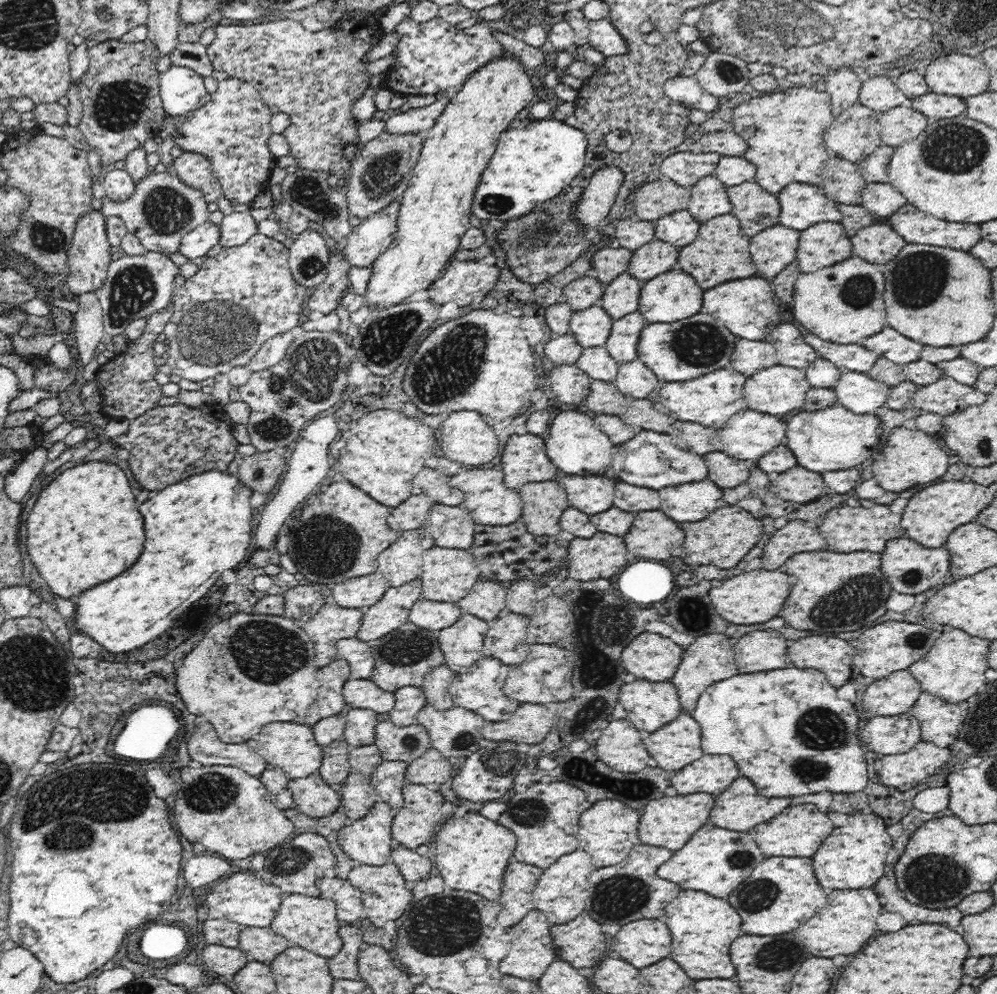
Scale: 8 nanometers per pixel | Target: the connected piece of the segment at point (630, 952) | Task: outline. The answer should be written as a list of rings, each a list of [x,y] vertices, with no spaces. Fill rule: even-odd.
[[[642,919],[621,926],[613,942],[615,956],[644,969],[670,956],[672,938],[662,920]]]

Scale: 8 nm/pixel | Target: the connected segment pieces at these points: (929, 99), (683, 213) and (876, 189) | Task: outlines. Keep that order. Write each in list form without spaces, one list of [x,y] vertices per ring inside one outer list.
[[[932,92],[914,97],[908,105],[927,116],[929,121],[957,117],[964,114],[967,107],[964,98]]]
[[[688,209],[677,210],[655,221],[655,238],[681,248],[698,236],[700,226]]]
[[[889,182],[867,183],[863,190],[862,205],[876,216],[890,216],[907,203],[907,198]]]

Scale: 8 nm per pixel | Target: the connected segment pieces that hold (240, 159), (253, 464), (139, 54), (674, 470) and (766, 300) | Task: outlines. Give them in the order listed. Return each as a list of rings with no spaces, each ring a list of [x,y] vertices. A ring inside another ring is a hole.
[[[239,78],[218,82],[217,90],[203,106],[193,110],[192,118],[179,120],[172,144],[182,153],[202,155],[210,161],[223,196],[232,204],[252,204],[260,192],[268,191],[272,170],[277,166],[268,141],[274,132],[270,122],[274,111],[264,104],[258,89]]]
[[[270,450],[256,451],[251,456],[245,457],[234,465],[238,470],[238,477],[244,485],[252,491],[268,495],[280,482],[280,476],[287,470],[287,462],[283,451]]]
[[[112,39],[93,48],[87,49],[90,58],[88,72],[80,78],[77,85],[83,104],[83,117],[80,120],[80,132],[92,149],[100,154],[102,166],[111,167],[118,160],[125,160],[133,149],[142,149],[144,142],[159,133],[167,114],[162,106],[159,89],[159,74],[157,63],[161,57],[158,47],[153,40],[145,39],[142,42],[124,42]]]
[[[641,429],[628,442],[615,445],[611,476],[620,476],[622,482],[632,484],[632,486],[644,486],[644,488],[658,491],[666,486],[702,482],[708,476],[708,466],[703,456],[690,454],[686,448],[674,446],[672,442],[668,442],[671,436],[671,434],[658,434],[658,431]]]
[[[744,278],[744,280],[726,282],[722,286],[708,290],[704,294],[704,312],[722,320],[724,326],[740,338],[764,341],[774,327],[772,324],[776,322],[778,306],[774,302],[774,292],[766,280]]]

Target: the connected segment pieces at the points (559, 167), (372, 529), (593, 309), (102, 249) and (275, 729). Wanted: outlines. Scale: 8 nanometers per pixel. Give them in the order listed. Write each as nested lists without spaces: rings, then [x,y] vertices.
[[[558,119],[527,121],[517,130],[506,130],[498,139],[498,148],[492,155],[488,166],[484,169],[478,188],[472,200],[471,214],[482,222],[489,220],[506,221],[528,214],[536,204],[542,204],[560,194],[564,186],[568,186],[585,167],[587,137],[582,130],[570,126],[569,122]]]
[[[331,481],[330,485],[331,490],[327,493],[309,498],[300,516],[291,521],[288,534],[287,553],[297,566],[301,579],[312,585],[332,585],[378,572],[378,555],[401,535],[387,524],[392,508],[374,502],[350,482]]]
[[[600,304],[575,311],[569,322],[569,329],[583,348],[605,346],[611,333],[613,318]]]
[[[91,210],[77,220],[71,245],[67,250],[68,282],[66,282],[70,293],[76,298],[86,293],[98,292],[108,276],[108,267],[112,259],[110,259],[111,246],[106,236],[105,218],[102,212]]]
[[[272,722],[258,734],[260,754],[268,760],[270,767],[279,767],[285,770],[291,781],[318,773],[323,761],[323,747],[313,735],[311,726],[296,722]]]

